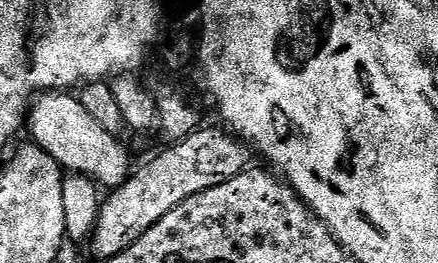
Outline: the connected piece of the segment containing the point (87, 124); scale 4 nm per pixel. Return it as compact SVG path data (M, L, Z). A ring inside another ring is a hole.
M47 91L33 100L28 116L28 129L32 131L33 142L40 149L44 149L62 167L63 172L76 175L86 175L93 179L102 189L115 189L125 183L132 174L130 167L130 155L122 148L122 139L119 136L108 133L91 115L88 109L84 109L81 98L74 99L70 93L61 91Z

